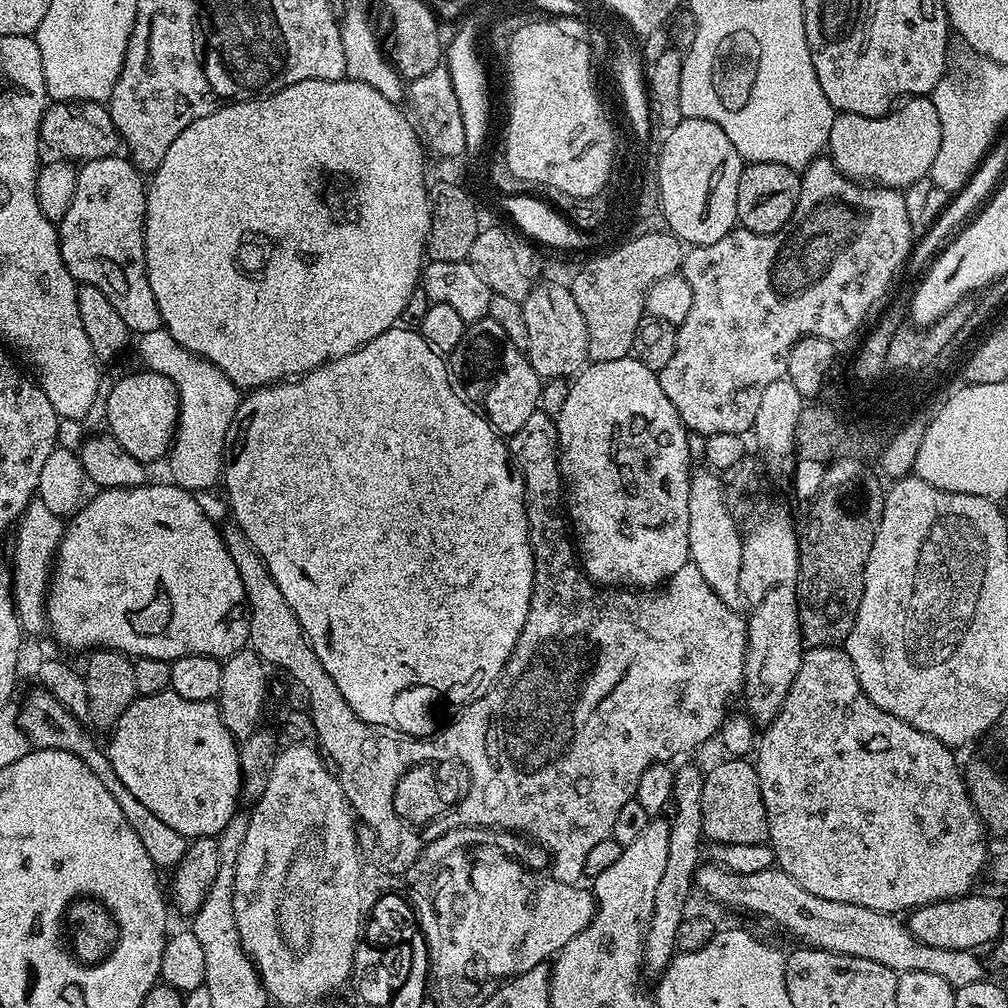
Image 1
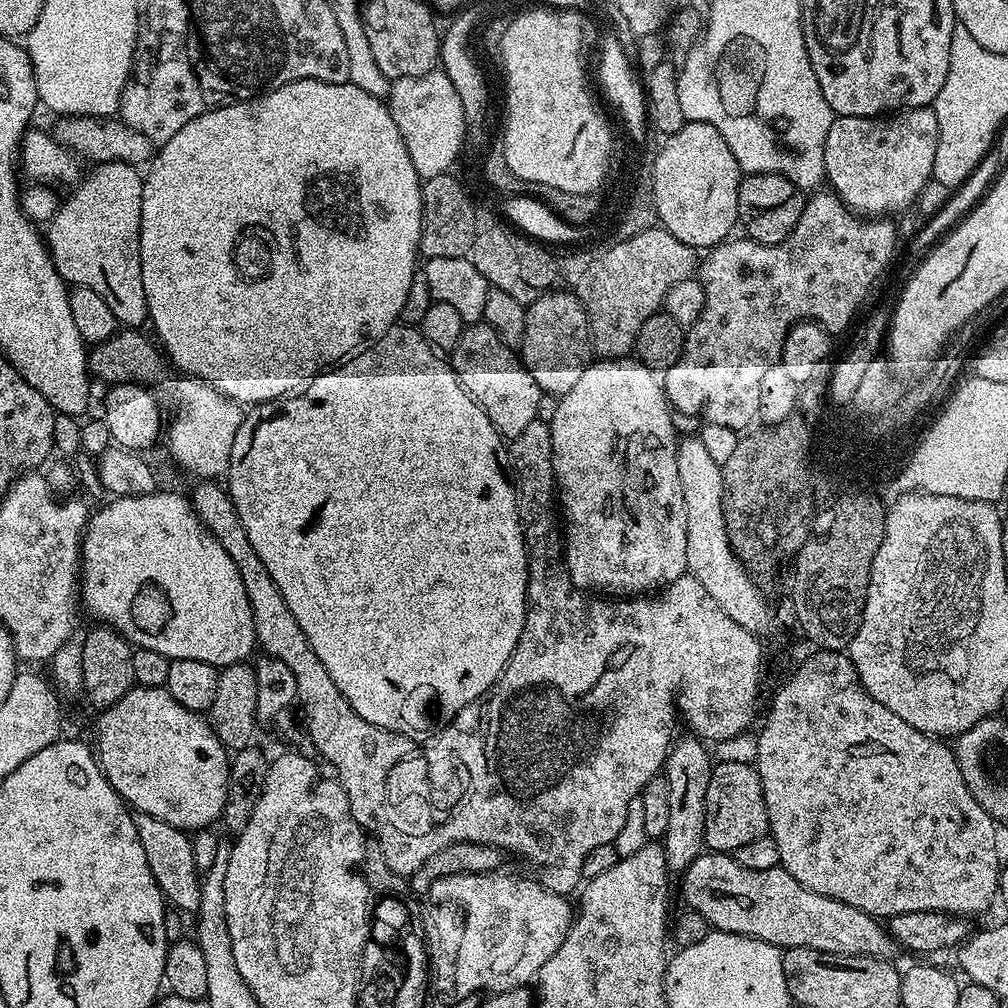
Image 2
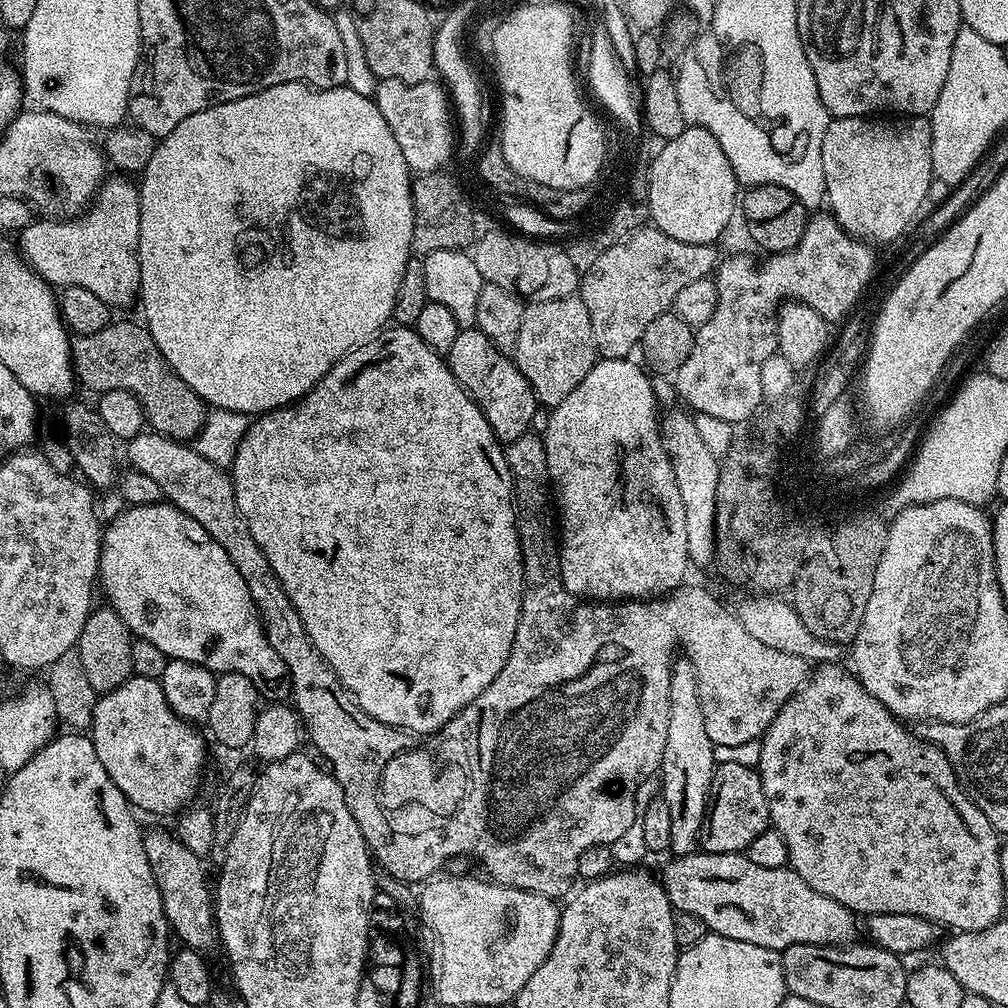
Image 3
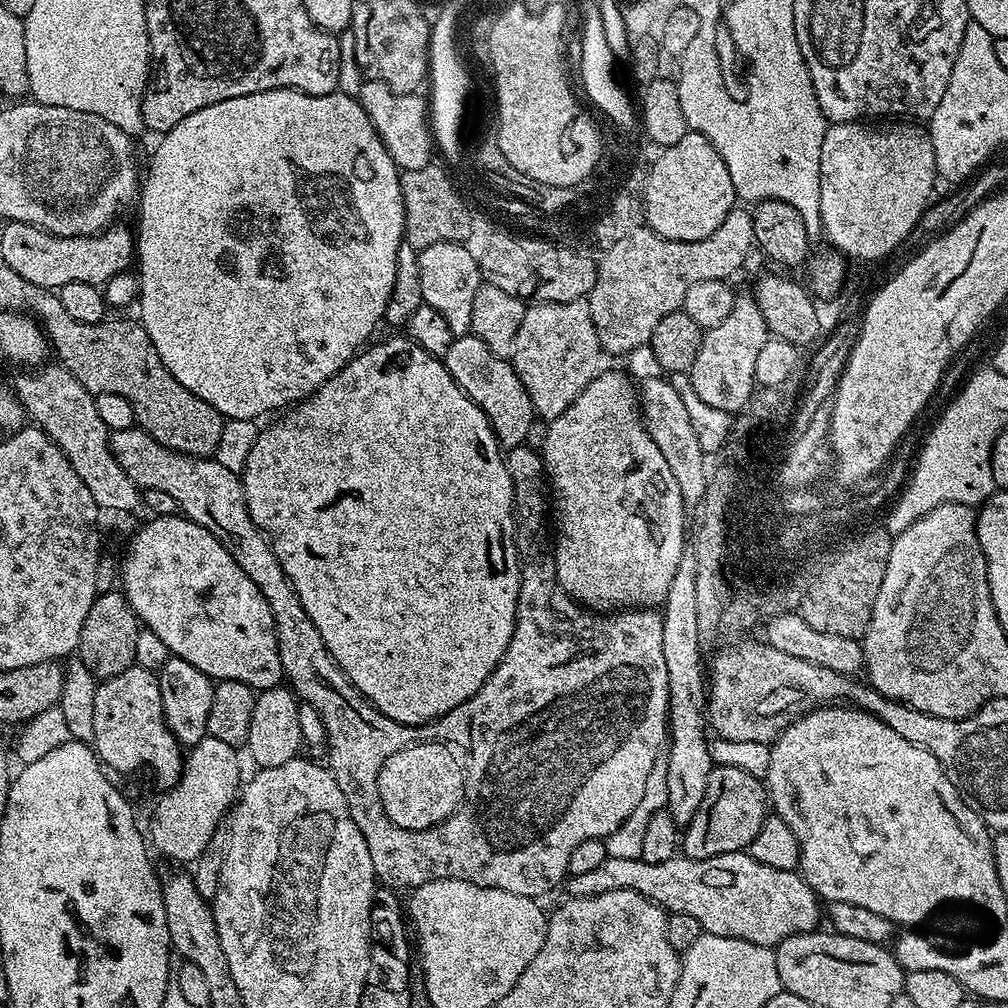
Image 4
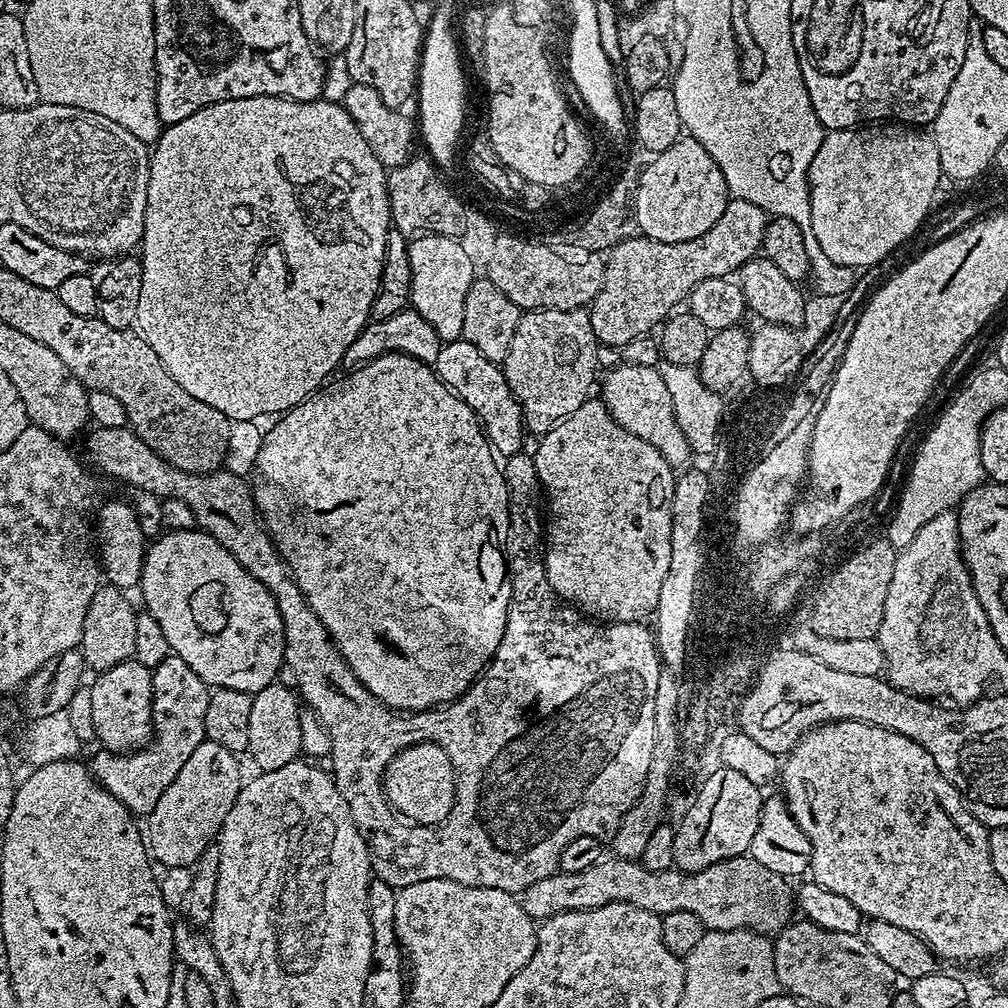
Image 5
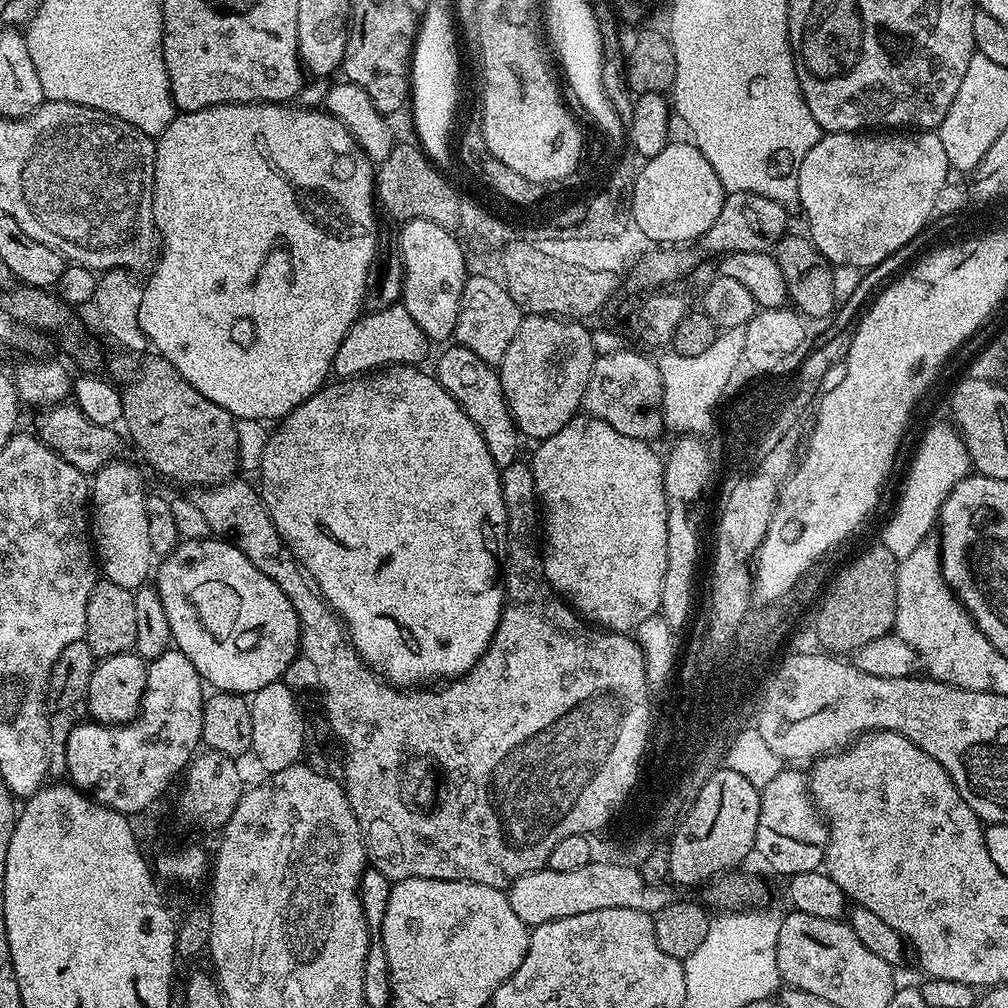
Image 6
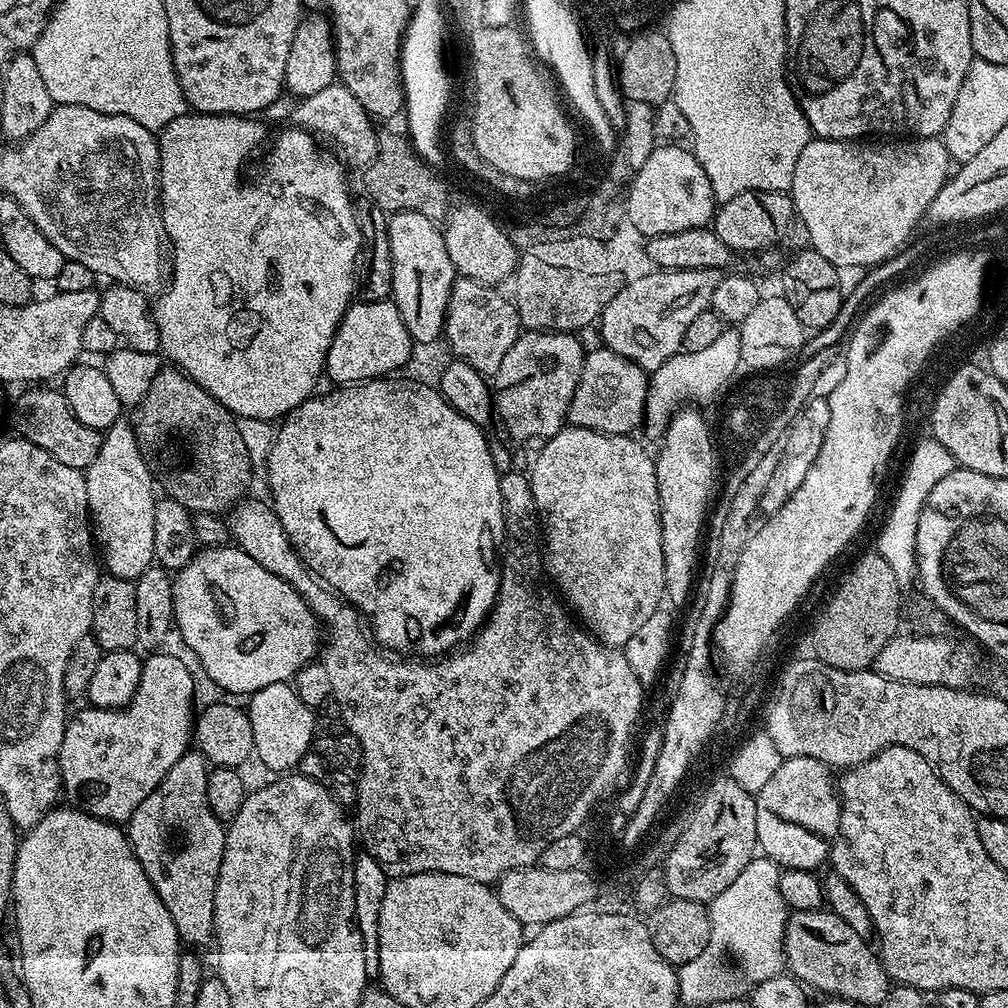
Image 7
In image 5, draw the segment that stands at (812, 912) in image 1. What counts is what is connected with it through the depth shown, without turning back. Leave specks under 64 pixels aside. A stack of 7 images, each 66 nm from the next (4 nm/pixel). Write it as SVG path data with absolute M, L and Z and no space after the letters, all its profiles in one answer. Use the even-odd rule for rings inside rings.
M750 854L714 862L714 866L706 866L706 870L697 872L681 872L675 866L655 872L646 870L646 866L634 860L609 859L602 858L586 870L578 870L578 874L558 870L550 878L542 878L542 882L534 882L534 886L530 886L522 894L526 914L530 914L532 920L543 922L559 912L590 910L606 906L610 902L626 902L642 906L642 910L650 910L658 917L673 914L675 911L694 914L704 923L705 929L714 932L747 928L750 932L761 934L777 934L794 920L794 888L788 885L791 883L785 877L774 874L774 870L766 870L766 866L762 866L762 862L758 862Z

